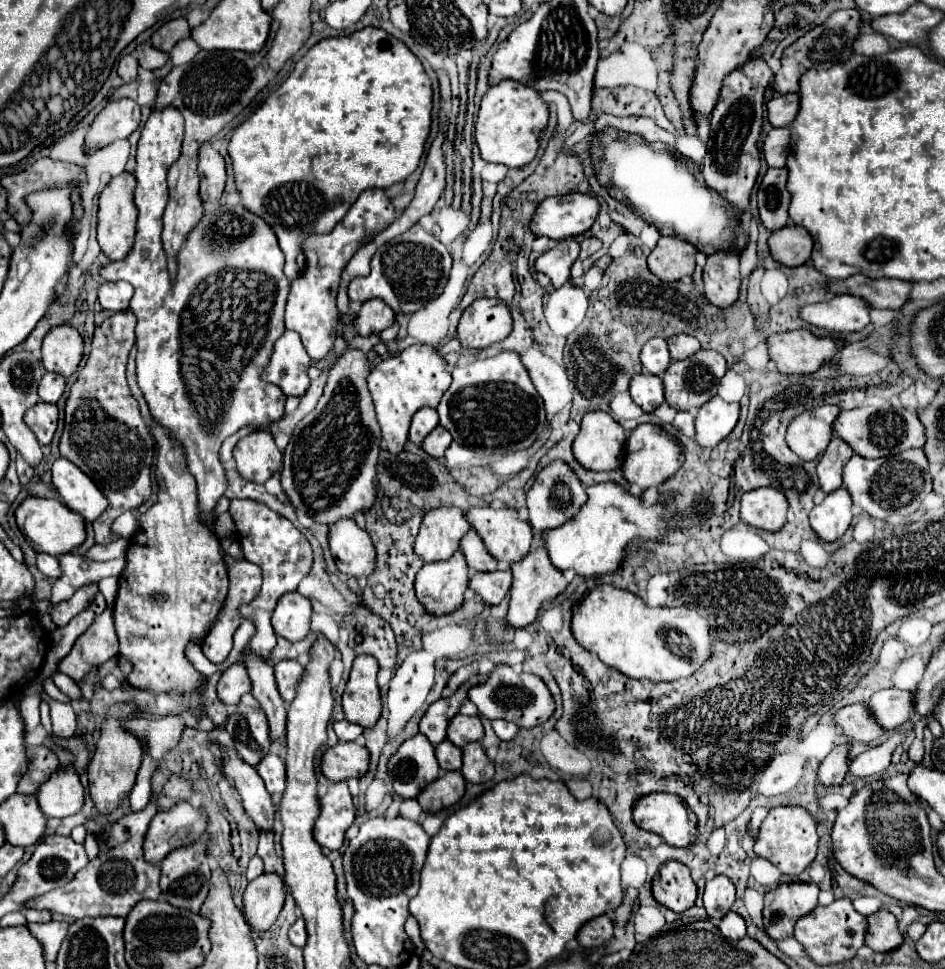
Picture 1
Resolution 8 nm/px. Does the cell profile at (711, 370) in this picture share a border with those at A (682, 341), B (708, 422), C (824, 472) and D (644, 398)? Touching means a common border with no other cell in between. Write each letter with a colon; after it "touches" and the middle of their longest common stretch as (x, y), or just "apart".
A: touches (685, 357)
B: touches (706, 402)
C: apart
D: touches (662, 388)

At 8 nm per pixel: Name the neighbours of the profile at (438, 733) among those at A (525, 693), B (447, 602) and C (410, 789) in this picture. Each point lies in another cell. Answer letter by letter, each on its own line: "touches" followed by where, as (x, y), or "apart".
A: touches (473, 685)
B: apart
C: touches (427, 739)

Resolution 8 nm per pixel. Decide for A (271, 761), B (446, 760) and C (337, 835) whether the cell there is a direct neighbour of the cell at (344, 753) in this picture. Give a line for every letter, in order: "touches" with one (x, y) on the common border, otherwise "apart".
A: apart
B: apart
C: touches (338, 781)

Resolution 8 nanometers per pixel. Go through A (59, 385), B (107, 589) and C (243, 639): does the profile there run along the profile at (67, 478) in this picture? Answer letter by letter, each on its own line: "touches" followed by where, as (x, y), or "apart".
A: apart
B: apart
C: apart

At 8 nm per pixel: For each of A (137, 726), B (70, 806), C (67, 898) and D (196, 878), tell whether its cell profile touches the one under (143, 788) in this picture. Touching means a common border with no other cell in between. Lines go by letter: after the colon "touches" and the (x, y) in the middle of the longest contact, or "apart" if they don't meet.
A: touches (151, 757)
B: apart
C: touches (150, 792)
D: apart

